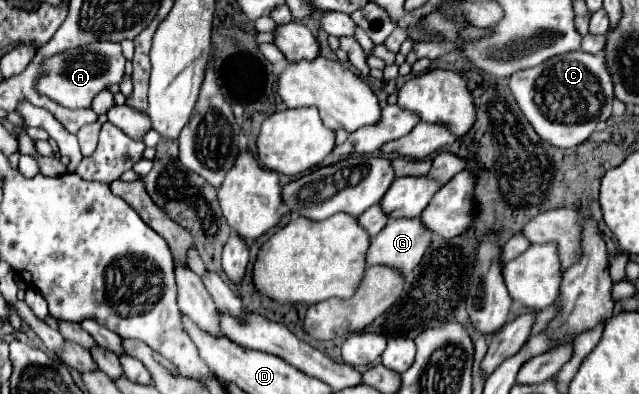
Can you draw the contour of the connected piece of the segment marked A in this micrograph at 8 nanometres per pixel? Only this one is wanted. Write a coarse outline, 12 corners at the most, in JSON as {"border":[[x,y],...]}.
{"border":[[94,41],[46,57],[36,91],[90,107],[120,83],[120,43]]}

